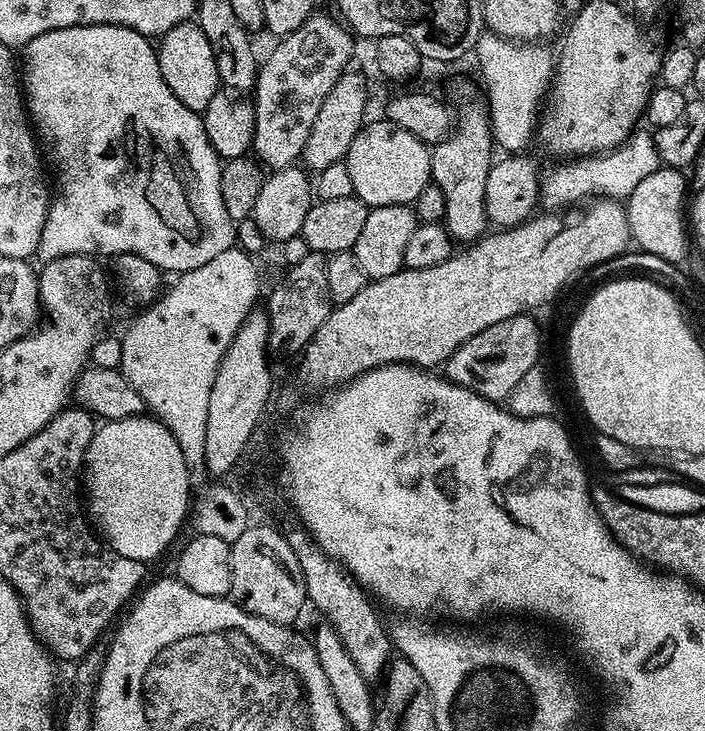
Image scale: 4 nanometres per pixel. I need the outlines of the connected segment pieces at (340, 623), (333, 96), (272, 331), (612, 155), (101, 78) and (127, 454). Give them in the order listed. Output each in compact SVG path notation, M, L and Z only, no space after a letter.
M296 526L293 532L287 533L287 538L290 550L294 550L294 558L298 558L298 566L302 566L304 571L304 588L308 591L307 603L316 604L317 610L324 615L323 619L342 638L346 652L353 659L354 666L358 666L358 674L362 674L362 678L369 682L379 681L393 657L394 645L389 629L386 624L384 628L379 614L376 613L373 601L348 573L348 569L335 556L327 556L303 527Z
M346 70L334 82L334 90L326 94L326 102L318 110L318 118L314 118L314 126L310 130L310 138L304 147L302 164L309 173L315 174L326 170L326 166L339 164L350 150L350 142L366 123L364 111L368 108L368 84L360 72Z
M309 252L302 262L289 267L284 281L268 296L266 313L269 320L269 349L280 356L291 352L303 353L304 347L314 338L318 326L326 322L333 310L330 290L326 283L326 259L319 252Z
M633 131L624 143L610 149L609 152L597 152L575 162L564 162L561 163L564 164L561 168L552 168L548 173L543 173L538 195L539 203L545 204L548 207L545 209L548 210L564 210L569 206L579 205L589 198L627 201L634 186L638 186L638 182L642 182L646 174L654 174L654 170L661 167L653 133L640 131Z
M79 24L73 28L50 30L31 40L23 52L22 91L26 97L26 111L34 125L35 135L52 147L52 156L56 159L54 195L48 206L46 226L42 226L42 238L38 249L41 261L56 260L59 256L115 258L122 254L134 254L138 258L146 258L146 262L153 269L161 268L164 272L179 274L203 266L206 262L210 262L210 258L222 254L222 250L234 247L236 226L227 213L226 203L223 201L220 155L214 150L214 146L210 146L210 138L206 138L203 115L184 106L163 80L157 49L149 37L113 24Z
M141 414L131 416L130 418L103 421L103 423L97 427L94 438L90 438L90 446L84 455L84 467L82 469L82 488L86 493L86 512L90 517L91 523L94 525L95 531L99 533L104 543L126 558L151 562L151 560L158 559L159 556L171 546L172 539L180 532L180 527L182 527L183 524L185 527L186 517L190 512L188 483L190 483L190 477L188 475L188 467L186 466L186 458L182 458L182 450L174 438L174 434L170 434L168 427L151 414Z

